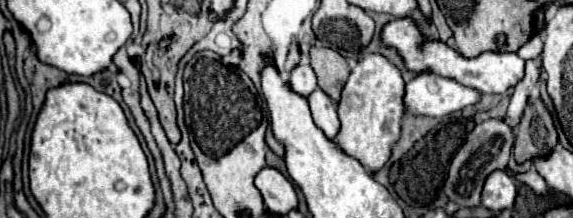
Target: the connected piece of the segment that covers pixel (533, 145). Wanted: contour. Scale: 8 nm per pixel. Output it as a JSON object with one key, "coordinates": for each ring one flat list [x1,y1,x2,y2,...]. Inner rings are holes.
{"coordinates":[[529,98,515,138,515,160,525,162,535,156,549,154,557,144,553,116,541,98]]}

